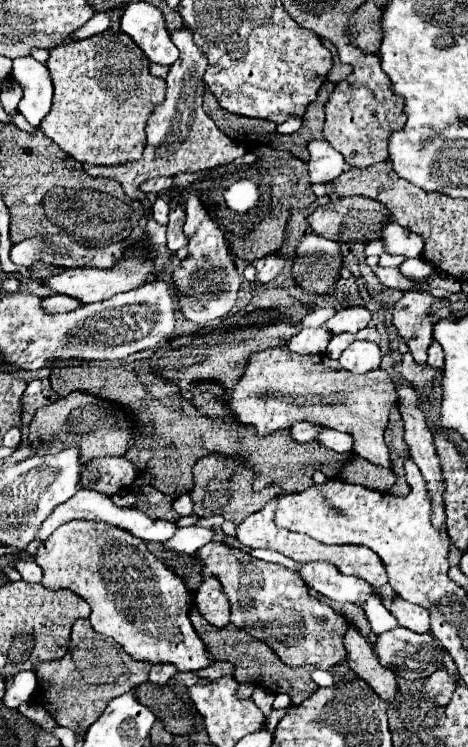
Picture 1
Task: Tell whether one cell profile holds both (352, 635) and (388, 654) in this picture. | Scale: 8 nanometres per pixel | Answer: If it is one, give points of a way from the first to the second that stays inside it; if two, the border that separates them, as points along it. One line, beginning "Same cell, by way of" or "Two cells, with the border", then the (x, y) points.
Two cells, with the border (372, 644), (381, 664), (390, 668), (400, 680)

